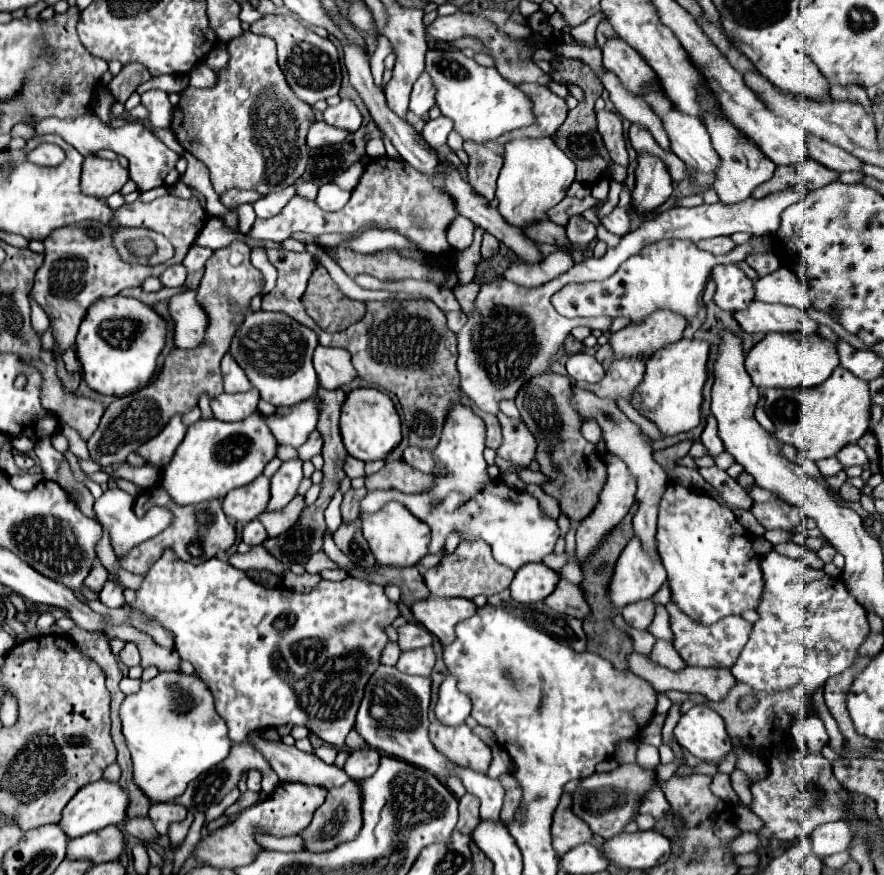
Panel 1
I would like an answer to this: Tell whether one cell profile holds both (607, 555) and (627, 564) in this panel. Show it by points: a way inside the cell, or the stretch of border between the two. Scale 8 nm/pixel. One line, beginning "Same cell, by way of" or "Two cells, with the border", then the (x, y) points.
Two cells, with the border (620, 609), (611, 600), (610, 587), (617, 560), (625, 546), (629, 543), (629, 540), (634, 538), (634, 536)

